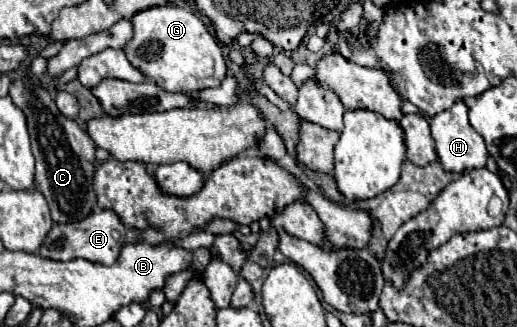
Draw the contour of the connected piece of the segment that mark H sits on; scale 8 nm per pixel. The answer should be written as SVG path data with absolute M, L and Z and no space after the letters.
M455 102L449 110L443 110L429 120L431 134L433 134L433 140L435 140L437 158L439 158L441 166L445 168L445 172L463 174L463 172L469 172L469 168L483 168L487 158L489 158L483 138L469 124L467 110L469 108L467 108L465 102Z

